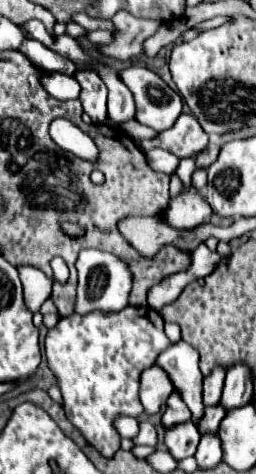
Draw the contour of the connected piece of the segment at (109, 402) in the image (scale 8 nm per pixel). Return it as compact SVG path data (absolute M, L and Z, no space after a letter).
M125 307L117 313L89 313L85 317L61 317L59 323L47 333L45 355L51 371L59 379L59 389L63 393L63 411L75 429L87 439L87 443L97 449L103 457L113 457L119 449L119 435L113 429L113 419L121 415L137 417L143 413L139 403L139 377L143 369L151 367L157 353L169 347L169 339L163 333L163 321L151 307Z

